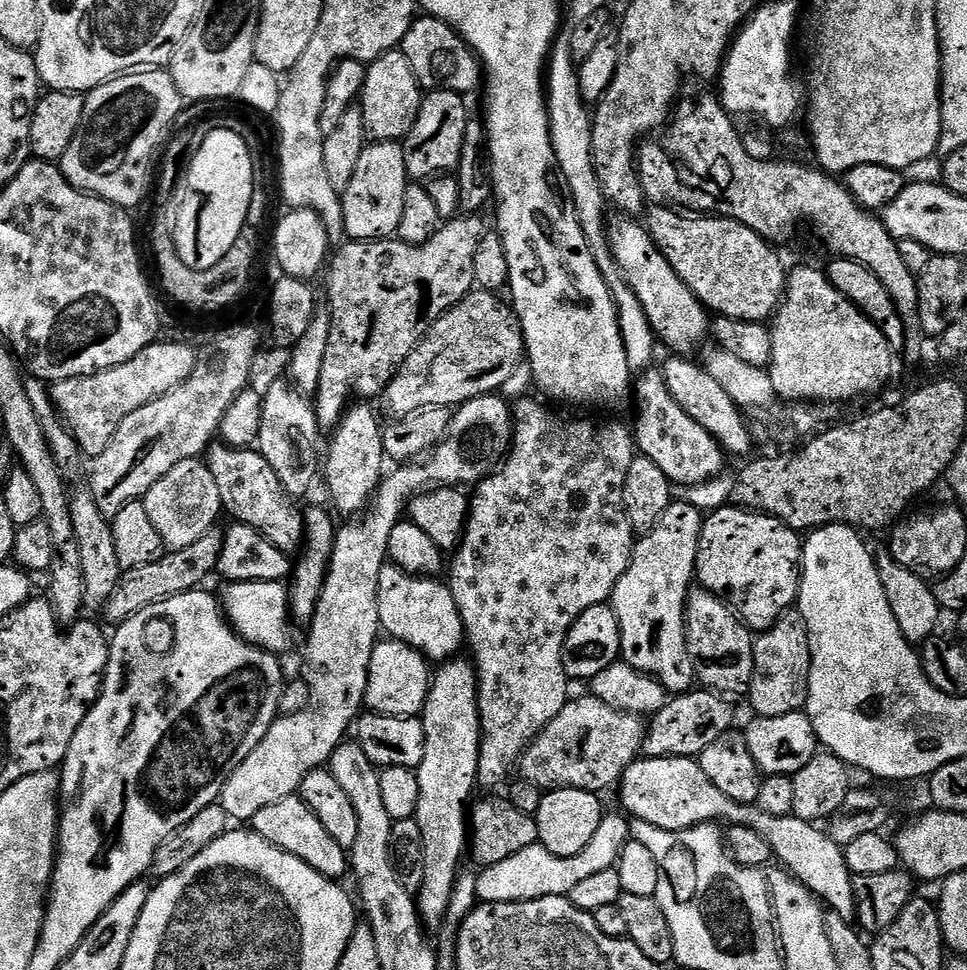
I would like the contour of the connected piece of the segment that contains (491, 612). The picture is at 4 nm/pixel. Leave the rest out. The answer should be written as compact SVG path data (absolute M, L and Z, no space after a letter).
M520 400L514 404L512 442L507 457L499 470L475 485L473 492L476 493L471 493L470 496L464 535L460 537L460 543L454 552L456 557L452 560L452 573L446 577L447 586L454 594L454 602L464 623L467 647L472 647L471 659L476 670L476 704L480 707L480 753L476 779L481 789L496 788L500 783L503 785L519 765L524 749L550 721L558 718L558 714L562 714L562 710L568 705L570 681L564 673L566 634L573 622L582 614L586 614L586 610L590 610L590 606L611 601L614 586L618 584L618 578L622 578L622 574L626 572L634 547L634 533L624 512L626 474L630 470L630 462L638 455L633 429L629 425L627 428L624 424L615 424L612 420L606 421L605 424L595 424L592 420L563 420L547 408L547 403L544 404L539 404L536 400Z

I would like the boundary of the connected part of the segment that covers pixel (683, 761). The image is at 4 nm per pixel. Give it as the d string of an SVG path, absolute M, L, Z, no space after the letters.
M691 756L686 758L637 758L624 772L618 785L618 791L620 791L620 804L625 808L623 811L632 820L641 820L650 826L658 826L662 830L681 832L699 824L715 821L717 819L715 816L721 816L722 819L729 820L727 822L729 825L740 825L762 834L762 838L766 838L770 846L775 863L785 869L789 876L794 877L803 888L807 888L825 909L837 912L839 916L845 918L855 917L856 899L852 890L854 877L846 866L843 847L836 845L828 836L827 831L813 821L803 820L794 815L771 816L761 808L751 804L739 804L726 798L726 794L722 794L722 790L718 790L718 786L714 786L714 782L706 778L699 759Z

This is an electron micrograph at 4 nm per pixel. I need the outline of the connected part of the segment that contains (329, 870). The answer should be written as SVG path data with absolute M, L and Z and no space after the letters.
M299 795L287 796L282 798L282 802L274 802L274 806L258 810L258 814L254 814L250 822L250 828L262 838L266 838L266 842L294 854L294 858L306 862L306 866L318 870L318 874L322 874L328 880L339 881L340 876L349 875L349 853L342 846L338 846L338 842L334 842L330 834L326 834L314 810L310 810L310 806L306 806L306 802L302 802Z

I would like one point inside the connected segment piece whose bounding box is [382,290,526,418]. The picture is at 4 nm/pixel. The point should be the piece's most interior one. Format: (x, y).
(473, 349)

